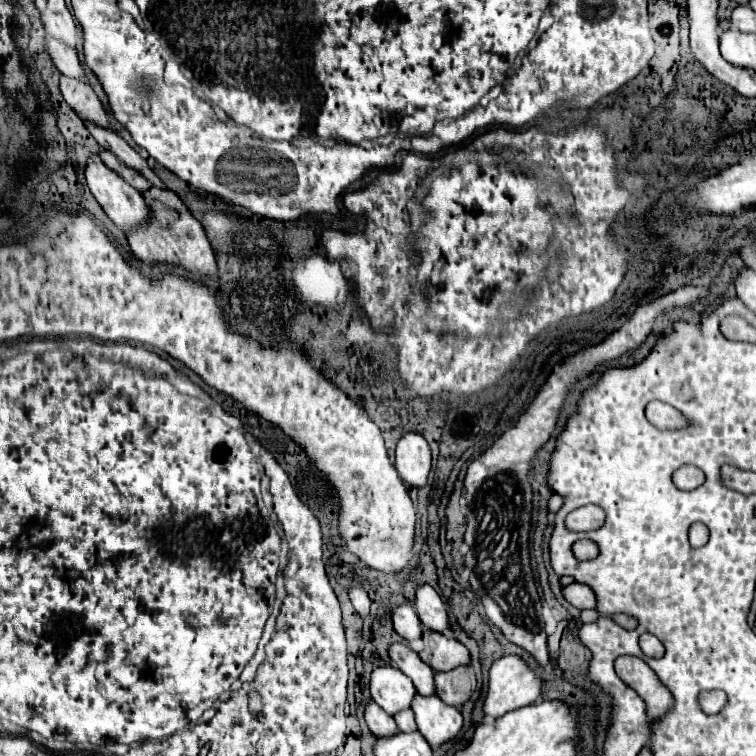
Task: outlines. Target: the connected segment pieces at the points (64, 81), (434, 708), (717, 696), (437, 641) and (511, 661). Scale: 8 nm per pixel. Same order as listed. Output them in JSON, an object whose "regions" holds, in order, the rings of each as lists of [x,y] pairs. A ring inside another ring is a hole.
{"regions":[[[[62,74],[60,76],[60,92],[78,116],[88,118],[90,122],[94,122],[98,126],[110,128],[108,114],[106,114],[104,106],[100,104],[98,96],[94,94],[94,90],[90,88],[90,84],[86,84],[84,80],[72,80]]],[[[420,696],[412,700],[412,712],[418,732],[432,748],[452,740],[462,728],[462,714],[458,708],[444,704],[438,696]]],[[[720,690],[700,692],[700,708],[706,714],[718,714],[724,704],[726,704],[726,694],[724,692],[720,692]]],[[[428,632],[422,634],[424,648],[420,658],[428,662],[434,670],[452,670],[456,666],[470,664],[470,654],[464,644],[444,632]]],[[[502,656],[488,670],[488,692],[482,712],[500,718],[510,710],[530,706],[540,698],[542,680],[518,656]]]]}

